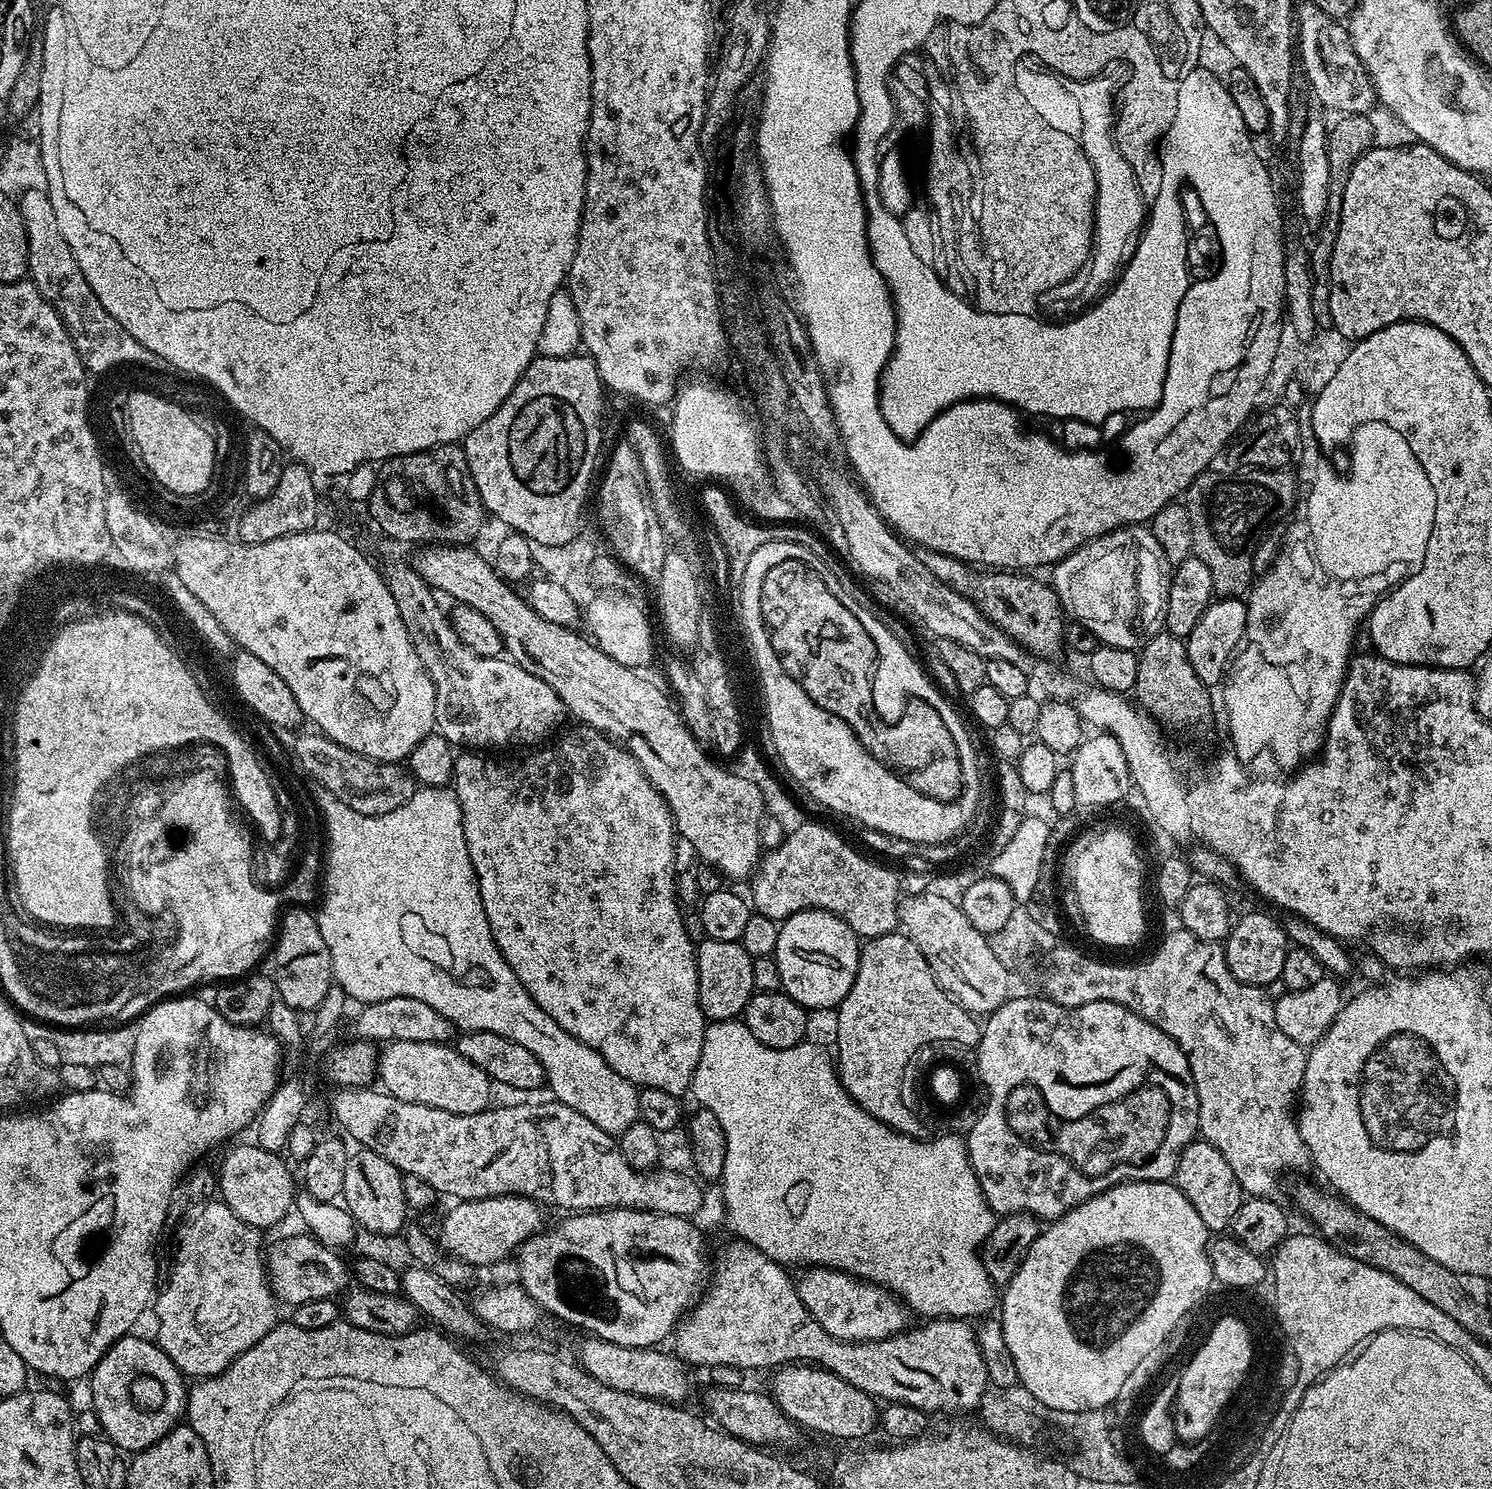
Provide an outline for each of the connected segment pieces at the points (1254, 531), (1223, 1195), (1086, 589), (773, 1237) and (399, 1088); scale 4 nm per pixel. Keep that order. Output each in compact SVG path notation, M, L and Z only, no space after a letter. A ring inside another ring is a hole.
M1251 470L1239 476L1196 476L1194 482L1183 493L1183 503L1188 505L1190 526L1192 527L1192 550L1195 556L1210 570L1214 578L1214 592L1220 598L1240 598L1251 589L1254 583L1252 555L1256 549L1264 527L1271 522L1272 516L1280 520L1289 515L1296 507L1297 477L1288 470Z
M1197 1138L1185 1146L1178 1158L1178 1166L1174 1177L1176 1187L1186 1194L1190 1206L1198 1210L1198 1218L1208 1228L1209 1233L1224 1234L1234 1222L1234 1214L1238 1214L1238 1206L1246 1199L1238 1178L1234 1178L1234 1170L1230 1170L1226 1158L1208 1140Z
M1128 524L1125 528L1095 536L1066 558L1051 565L1050 583L1065 613L1075 623L1086 626L1086 630L1094 630L1101 644L1139 650L1146 642L1150 642L1150 638L1165 631L1166 602L1170 598L1173 567L1166 554L1162 554L1162 546L1158 546L1158 538L1154 538L1151 527Z
M740 1018L713 1020L705 1027L702 1058L698 1058L690 1092L696 1095L695 1103L699 1107L710 1110L710 1114L718 1118L718 1126L722 1126L722 1134L726 1134L726 1166L722 1177L724 1216L728 1219L728 1228L733 1232L733 1237L743 1240L745 1244L752 1244L771 1260L785 1266L804 1264L813 1268L833 1268L867 1280L870 1284L879 1284L899 1296L915 1315L917 1312L924 1316L920 1318L980 1318L991 1313L988 1312L991 1308L993 1311L998 1292L980 1260L980 1248L998 1217L982 1194L982 1186L968 1157L967 1143L959 1135L936 1134L931 1139L916 1139L905 1132L894 1131L853 1102L848 1091L840 1084L833 1057L829 1053L827 1056L818 1045L811 1042L796 1044L786 1050L762 1046L762 1042L750 1034Z
M397 1040L385 1043L378 1056L378 1080L384 1083L381 1084L383 1091L402 1102L434 1106L450 1110L450 1114L478 1114L493 1103L493 1081L447 1043Z

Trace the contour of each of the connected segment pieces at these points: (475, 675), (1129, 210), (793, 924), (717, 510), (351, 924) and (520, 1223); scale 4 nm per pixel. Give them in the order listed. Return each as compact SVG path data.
M388 556L382 563L382 575L386 586L390 590L390 595L394 597L394 602L398 602L398 614L402 614L402 626L406 626L406 630L410 634L410 642L414 646L414 650L418 650L418 658L422 658L422 666L426 666L426 670L430 674L430 678L434 682L434 710L436 711L436 728L440 735L445 736L453 746L463 746L468 750L504 750L507 744L528 744L524 746L536 746L541 742L547 741L553 735L552 731L560 724L560 719L566 716L566 709L563 702L558 698L558 694L554 694L554 690L550 690L550 686L546 686L546 682L542 682L542 678L534 678L534 674L530 674L526 670L522 670L522 666L518 666L511 658L501 658L500 656L479 656L474 654L474 650L470 650L470 646L466 646L458 634L454 630L449 613L444 612L444 608L439 604L437 593L428 585L423 578L416 573L415 567L411 563L408 564L404 560L399 560L396 556Z
M1092 132L1088 137L1083 137L1082 143L1084 152L1092 163L1096 179L1092 254L1088 258L1088 263L1076 273L1071 282L1052 289L1050 299L1056 303L1052 308L1053 314L1056 315L1053 317L1056 318L1071 318L1092 307L1108 291L1110 285L1120 279L1120 273L1124 271L1128 259L1134 254L1146 223L1146 201L1136 185L1134 170L1130 162L1122 158L1109 132Z
M823 910L799 912L780 924L774 959L780 986L803 1008L835 1009L850 994L860 961L861 937L842 918Z
M717 486L702 487L702 495L705 497L702 500L702 506L706 508L707 513L712 513L712 520L716 520L714 527L718 532L718 537L722 540L725 553L728 555L729 574L732 578L738 578L744 573L746 570L746 562L750 562L750 554L754 554L754 550L758 550L758 546L766 546L766 542L794 542L795 544L802 545L806 550L810 550L810 554L821 558L827 557L827 546L808 529L811 527L800 526L804 528L795 528L798 526L792 522L776 522L771 526L764 522L757 522L755 519L749 518L737 507L733 497L729 495L723 487L720 487L721 489L716 487Z
M423 786L417 787L413 797L410 798L405 805L399 806L396 810L391 810L388 814L381 816L367 817L366 814L358 814L357 811L352 810L350 806L340 802L338 798L332 793L323 790L317 791L316 800L320 803L320 812L324 815L324 828L328 831L328 842L326 838L326 867L322 872L322 899L319 901L320 912L315 913L316 921L318 922L318 930L322 930L322 939L326 942L326 950L330 950L330 962L332 963L332 978L335 984L340 986L345 991L347 999L354 1002L357 1000L357 1005L363 1006L365 1004L373 1004L374 1002L386 1002L386 998L418 998L422 1002L426 1002L426 1006L438 1010L438 1014L442 1014L447 1018L452 1025L457 1029L465 1032L477 1032L478 1030L486 1030L490 1034L502 1034L502 1038L506 1038L510 1042L518 1042L518 1046L523 1046L525 1050L530 1050L530 1054L534 1054L538 1058L538 1062L542 1062L542 1070L544 1071L544 1078L547 1087L552 1087L552 1092L559 1103L570 1106L570 1110L578 1110L578 1114L582 1114L582 1118L590 1118L590 1122L594 1122L594 1126L598 1126L598 1130L606 1130L611 1136L619 1137L621 1132L624 1132L631 1126L640 1115L640 1093L636 1085L630 1083L626 1078L622 1078L622 1074L618 1074L618 1070L614 1070L606 1062L606 1058L602 1058L602 1054L598 1050L594 1050L590 1046L586 1046L586 1042L578 1042L578 1038L574 1038L574 1034L566 1034L566 1030L562 1030L562 1026L558 1026L558 1022L554 1022L554 1018L550 1018L550 1014L546 1014L546 1010L542 1010L542 1006L538 1006L538 1002L534 1002L534 998L530 998L528 991L522 986L522 982L518 982L518 978L514 974L514 970L510 970L510 966L506 962L506 958L502 958L502 954L498 950L498 946L494 942L494 934L490 934L490 922L486 922L486 910L482 910L482 894L478 886L478 878L474 874L474 866L470 862L470 854L466 850L466 834L462 830L462 810L460 803L456 797L455 791L451 787L447 788L426 788Z
M495 1196L481 1200L462 1200L451 1206L453 1208L445 1214L444 1221L440 1224L439 1247L473 1266L496 1264L499 1260L506 1259L508 1255L511 1257L531 1236L541 1231L542 1225L545 1223L545 1221L543 1222L544 1216L540 1213L543 1212L541 1205L526 1196Z

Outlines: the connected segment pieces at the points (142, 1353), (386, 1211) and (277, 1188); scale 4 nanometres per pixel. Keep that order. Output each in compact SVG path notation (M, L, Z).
M136 1335L114 1342L90 1373L90 1408L101 1423L101 1433L124 1454L140 1453L158 1442L181 1423L186 1412L185 1377L159 1344Z
M357 1147L346 1162L346 1182L342 1204L356 1220L361 1229L377 1232L380 1236L392 1236L405 1227L404 1219L410 1215L408 1199L404 1193L404 1176L382 1154Z
M255 1142L240 1144L232 1148L224 1156L220 1164L220 1176L218 1172L218 1196L219 1199L230 1208L244 1223L259 1230L271 1229L277 1225L288 1212L294 1208L294 1187L292 1188L292 1172L284 1165L283 1155L264 1150Z

